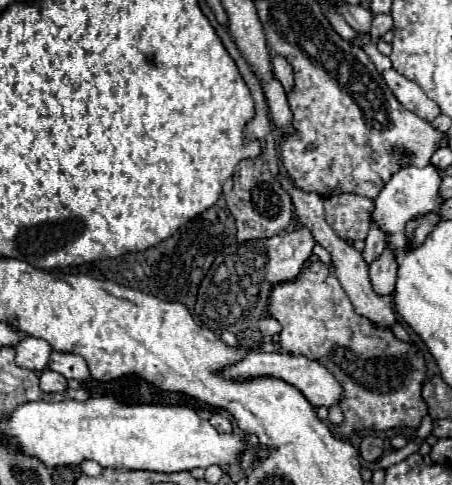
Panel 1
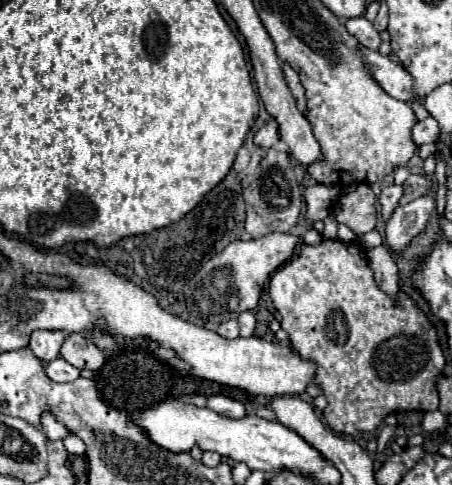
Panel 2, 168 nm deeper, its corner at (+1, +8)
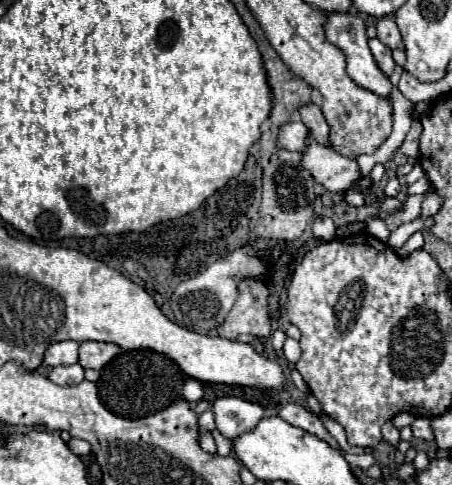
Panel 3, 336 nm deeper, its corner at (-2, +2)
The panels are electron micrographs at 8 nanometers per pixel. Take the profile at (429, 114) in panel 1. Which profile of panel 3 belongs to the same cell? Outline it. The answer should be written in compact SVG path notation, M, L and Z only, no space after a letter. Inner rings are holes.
M346 12L346 14L328 14L328 22L326 22L326 36L332 44L336 44L344 54L346 54L346 72L348 76L362 88L378 94L378 96L384 96L384 98L390 98L392 96L392 90L394 90L394 84L390 82L390 78L378 68L376 60L372 58L372 52L368 48L368 36L366 36L366 24L362 18L358 18L358 14L354 12Z

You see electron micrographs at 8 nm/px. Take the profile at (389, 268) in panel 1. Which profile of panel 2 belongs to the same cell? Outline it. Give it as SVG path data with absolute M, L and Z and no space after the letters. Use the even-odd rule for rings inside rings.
M429 196L417 198L407 206L397 206L389 216L385 228L385 238L389 248L393 252L401 252L411 242L411 238L425 228L433 210L435 210L435 200Z

